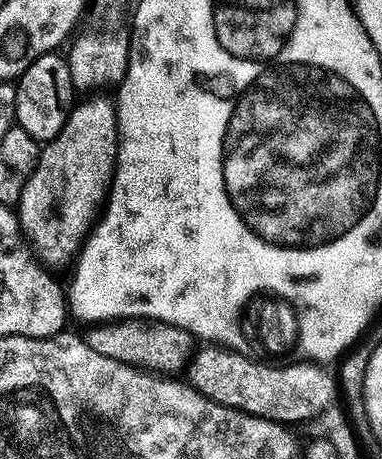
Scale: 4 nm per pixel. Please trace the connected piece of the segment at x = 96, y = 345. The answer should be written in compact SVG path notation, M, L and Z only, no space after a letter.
M120 318L100 321L85 334L89 348L109 356L109 360L124 362L137 370L145 370L160 376L175 376L190 363L196 349L196 339L188 330L177 328L168 322L156 322L146 318Z

